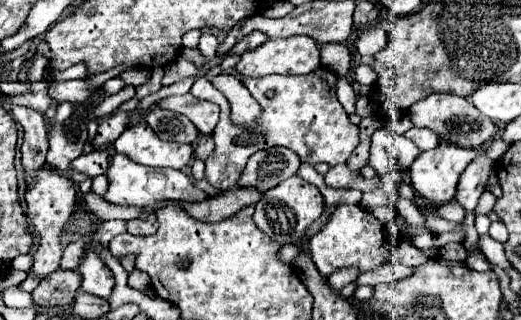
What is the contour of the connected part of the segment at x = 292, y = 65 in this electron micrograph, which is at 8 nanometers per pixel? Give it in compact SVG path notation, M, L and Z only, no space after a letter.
M293 36L289 40L271 38L263 46L241 54L241 62L237 64L237 72L241 72L243 76L263 78L263 76L269 76L269 74L309 74L319 66L321 66L319 46L307 36Z

